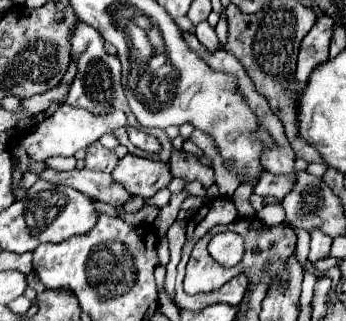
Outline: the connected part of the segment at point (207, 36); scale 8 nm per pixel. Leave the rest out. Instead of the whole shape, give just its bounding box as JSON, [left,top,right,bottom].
[195,22,217,52]

